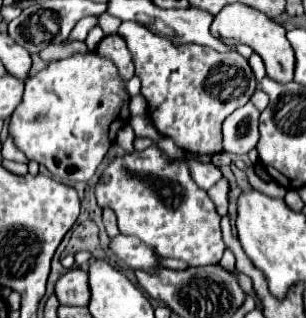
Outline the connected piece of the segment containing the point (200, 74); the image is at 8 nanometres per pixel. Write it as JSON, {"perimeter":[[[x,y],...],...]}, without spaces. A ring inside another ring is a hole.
{"perimeter":[[[123,22],[119,26],[119,34],[125,38],[125,42],[133,54],[135,74],[141,78],[141,84],[143,84],[141,94],[149,102],[149,112],[151,112],[155,128],[165,138],[171,138],[179,148],[183,148],[187,152],[201,154],[201,156],[211,156],[211,154],[221,152],[223,150],[223,146],[221,146],[223,120],[239,106],[245,106],[257,88],[249,62],[239,52],[221,54],[221,52],[203,48],[197,44],[173,46],[169,40],[155,36],[153,32],[149,32],[145,26],[141,26],[137,22]]]}

